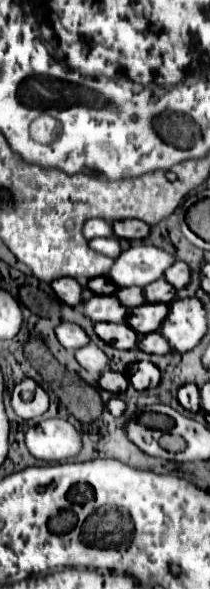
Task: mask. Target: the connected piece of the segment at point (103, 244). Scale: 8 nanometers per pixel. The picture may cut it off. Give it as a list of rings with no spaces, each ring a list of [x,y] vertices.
[[[110,236],[110,238],[94,238],[88,244],[90,244],[92,250],[96,250],[96,252],[108,256],[108,258],[116,258],[120,254],[120,244],[118,244],[118,240],[114,236]]]

